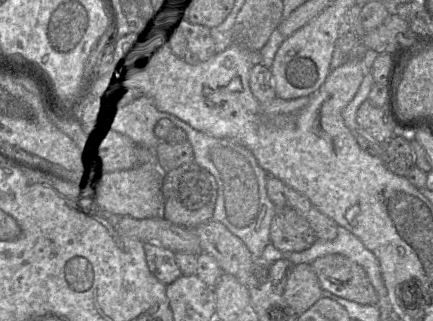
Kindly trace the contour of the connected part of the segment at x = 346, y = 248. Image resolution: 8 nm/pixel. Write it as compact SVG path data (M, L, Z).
M338 226L338 233L334 240L316 240L308 249L301 252L283 252L280 259L287 259L294 265L300 263L311 264L315 259L329 255L341 254L359 264L366 272L374 287L378 299L387 296L380 264L377 257L367 249L362 241L342 226Z

